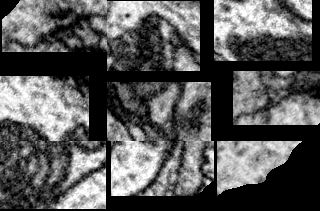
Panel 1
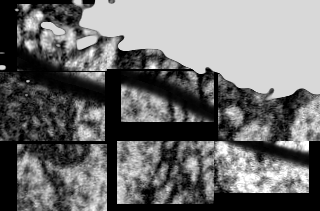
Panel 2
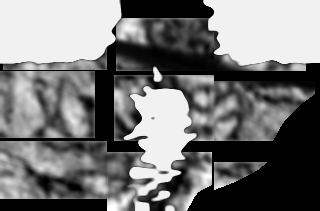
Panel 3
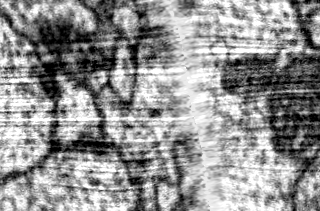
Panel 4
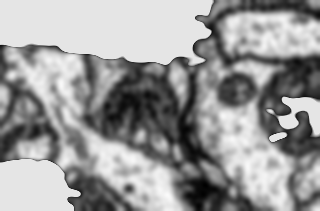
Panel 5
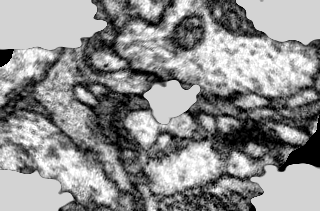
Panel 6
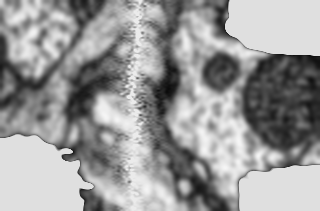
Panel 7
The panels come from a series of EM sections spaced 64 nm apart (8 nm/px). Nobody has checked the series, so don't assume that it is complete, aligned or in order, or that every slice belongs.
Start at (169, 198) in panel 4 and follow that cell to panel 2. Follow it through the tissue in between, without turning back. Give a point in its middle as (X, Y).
(191, 168)

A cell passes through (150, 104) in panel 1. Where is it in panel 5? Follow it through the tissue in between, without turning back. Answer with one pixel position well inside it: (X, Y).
(156, 69)

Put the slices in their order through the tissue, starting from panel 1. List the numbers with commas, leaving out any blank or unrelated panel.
1, 5, 6, 7, 3, 2, 4

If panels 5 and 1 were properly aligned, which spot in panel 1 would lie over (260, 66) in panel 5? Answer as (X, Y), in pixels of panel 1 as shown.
(86, 168)

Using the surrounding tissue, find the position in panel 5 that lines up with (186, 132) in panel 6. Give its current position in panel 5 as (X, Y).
(155, 155)

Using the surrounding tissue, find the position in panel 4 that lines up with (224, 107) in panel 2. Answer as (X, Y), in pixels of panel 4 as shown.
(108, 78)

